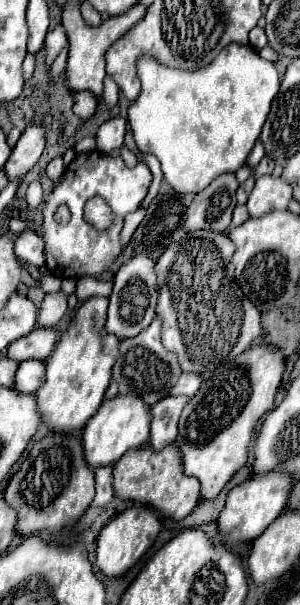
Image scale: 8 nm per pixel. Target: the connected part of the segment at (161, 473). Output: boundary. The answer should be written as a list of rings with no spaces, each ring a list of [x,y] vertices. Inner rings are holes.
[[[168,444],[158,452],[152,450],[150,446],[136,448],[134,452],[126,452],[126,456],[122,456],[114,464],[112,484],[120,500],[148,504],[174,520],[186,518],[200,502],[200,482],[182,472],[182,456],[176,444]]]

